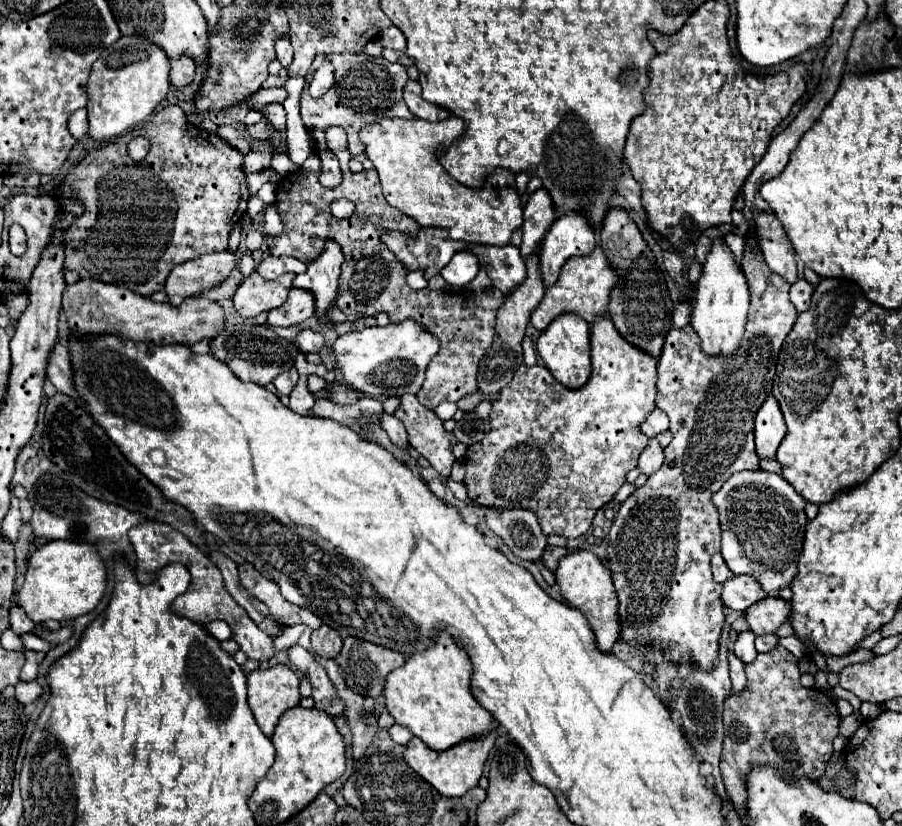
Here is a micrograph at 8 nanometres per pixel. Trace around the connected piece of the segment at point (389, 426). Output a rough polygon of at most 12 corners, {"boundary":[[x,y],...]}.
{"boundary":[[382,413],[382,427],[390,439],[406,449],[408,435],[400,419]]}

